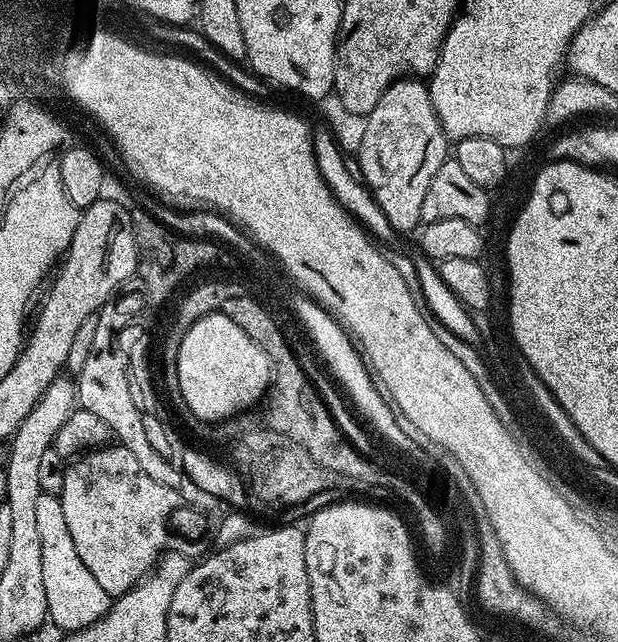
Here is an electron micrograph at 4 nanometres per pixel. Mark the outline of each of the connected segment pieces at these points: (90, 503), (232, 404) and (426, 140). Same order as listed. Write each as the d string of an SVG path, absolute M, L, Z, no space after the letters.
M122 446L112 447L93 448L75 457L64 472L59 498L62 511L66 513L66 527L72 535L74 550L78 550L78 558L82 558L86 570L94 574L98 586L106 590L108 597L117 598L126 594L148 575L160 557L169 551L168 524L170 528L170 521L182 503L181 493L170 486L162 486L162 482L157 482L155 478L150 478L150 474L142 470L138 458L134 458L130 450Z
M217 310L185 330L185 337L181 340L177 354L177 376L182 398L197 418L223 422L245 410L255 409L265 399L272 382L272 368L270 358L264 353L262 346L258 346L258 342L254 342L254 338L246 335L236 323L230 322L223 310Z
M420 78L395 80L363 121L358 172L382 206L397 234L415 233L422 224L422 201L430 178L450 156L450 138L440 125L427 83Z

